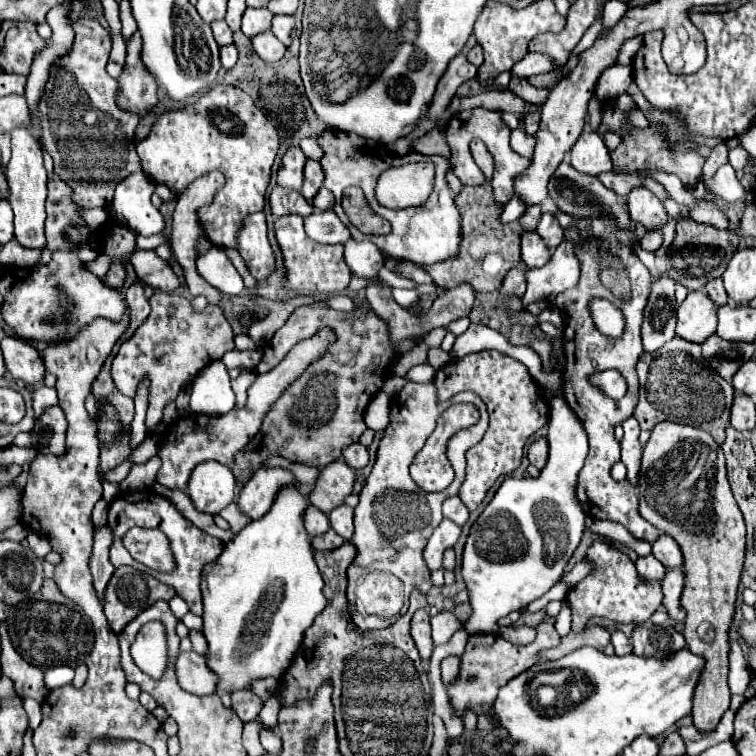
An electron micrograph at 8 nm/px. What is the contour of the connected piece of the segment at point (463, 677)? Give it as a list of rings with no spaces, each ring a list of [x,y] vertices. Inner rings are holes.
[[[544,619],[540,625],[538,625],[538,635],[534,639],[534,643],[530,645],[512,645],[510,641],[502,639],[500,635],[496,633],[474,633],[468,637],[468,645],[466,645],[466,651],[462,653],[460,657],[460,673],[458,677],[448,685],[448,695],[450,695],[450,705],[454,709],[454,715],[456,717],[464,717],[464,711],[466,709],[472,709],[474,713],[482,715],[482,713],[490,713],[490,721],[494,723],[496,731],[498,731],[498,737],[508,743],[508,745],[514,745],[514,741],[510,741],[510,735],[506,733],[506,729],[502,729],[502,725],[498,723],[498,717],[496,713],[492,711],[494,707],[494,701],[496,701],[496,691],[508,683],[514,675],[520,675],[524,673],[526,669],[530,669],[534,663],[540,661],[540,651],[544,649],[550,649],[550,647],[556,647],[560,643],[560,637],[558,633],[554,631],[554,623]],[[474,675],[476,679],[474,681],[468,681],[468,677]]]

